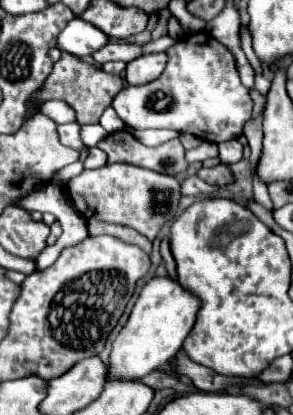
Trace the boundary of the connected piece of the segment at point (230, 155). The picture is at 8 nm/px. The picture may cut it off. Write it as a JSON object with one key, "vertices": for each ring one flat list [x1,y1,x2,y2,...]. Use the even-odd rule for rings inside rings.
{"vertices":[[237,140,221,142,219,144,219,158,223,164,235,164,237,160,243,158,243,144,239,144]]}

